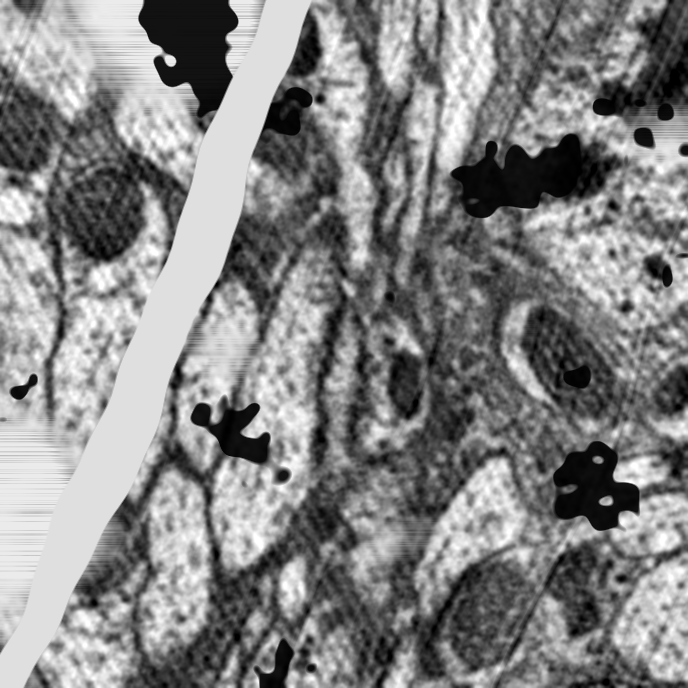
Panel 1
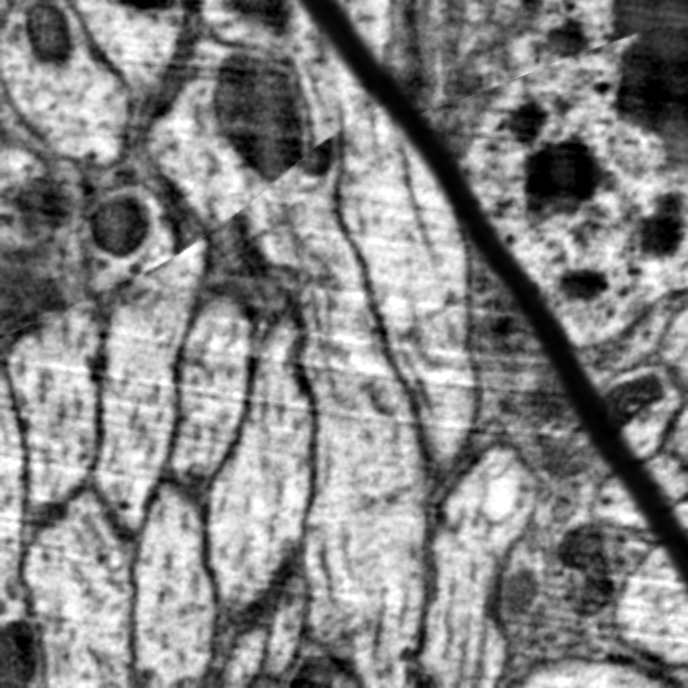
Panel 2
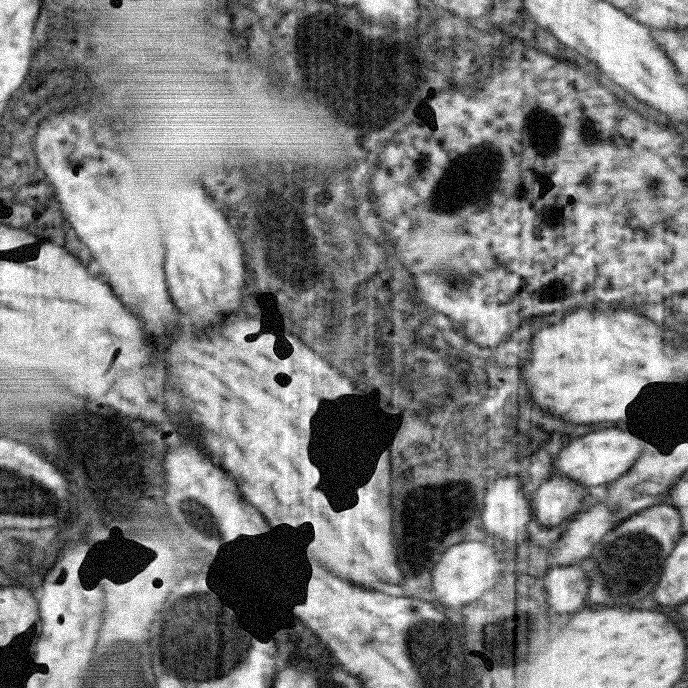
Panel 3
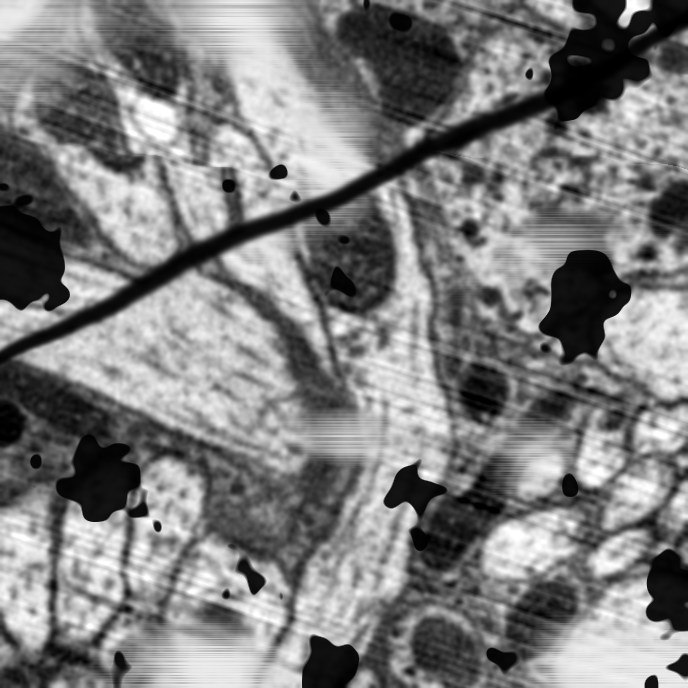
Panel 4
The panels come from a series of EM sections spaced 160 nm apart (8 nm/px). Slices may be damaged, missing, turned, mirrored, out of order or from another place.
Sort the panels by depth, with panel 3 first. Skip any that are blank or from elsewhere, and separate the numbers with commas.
3, 4, 2, 1

